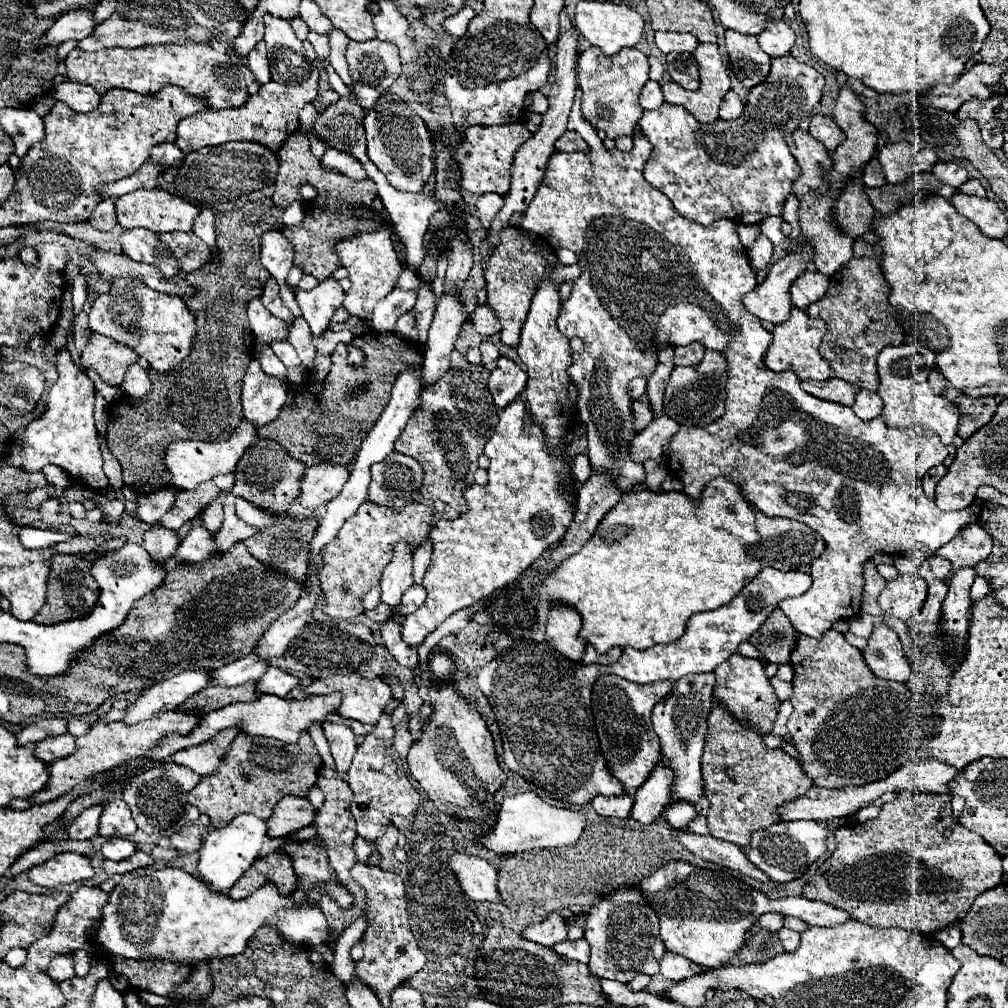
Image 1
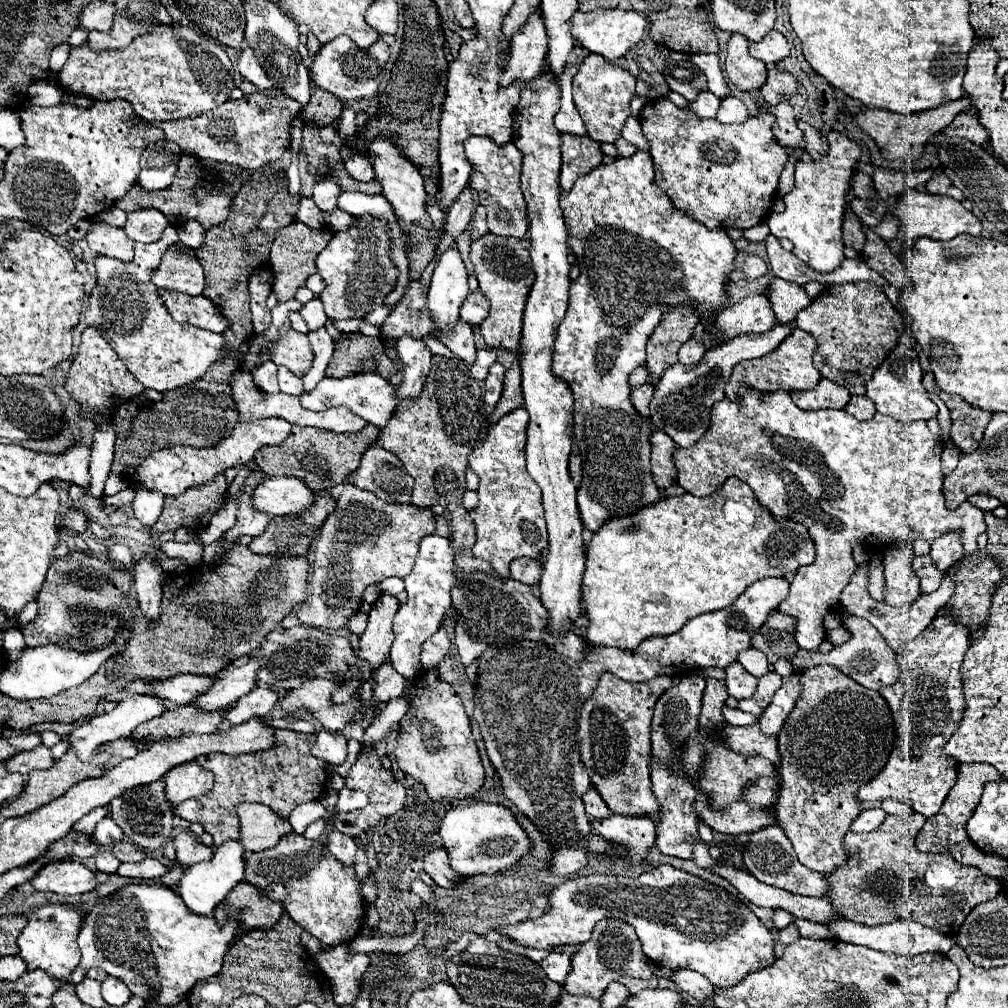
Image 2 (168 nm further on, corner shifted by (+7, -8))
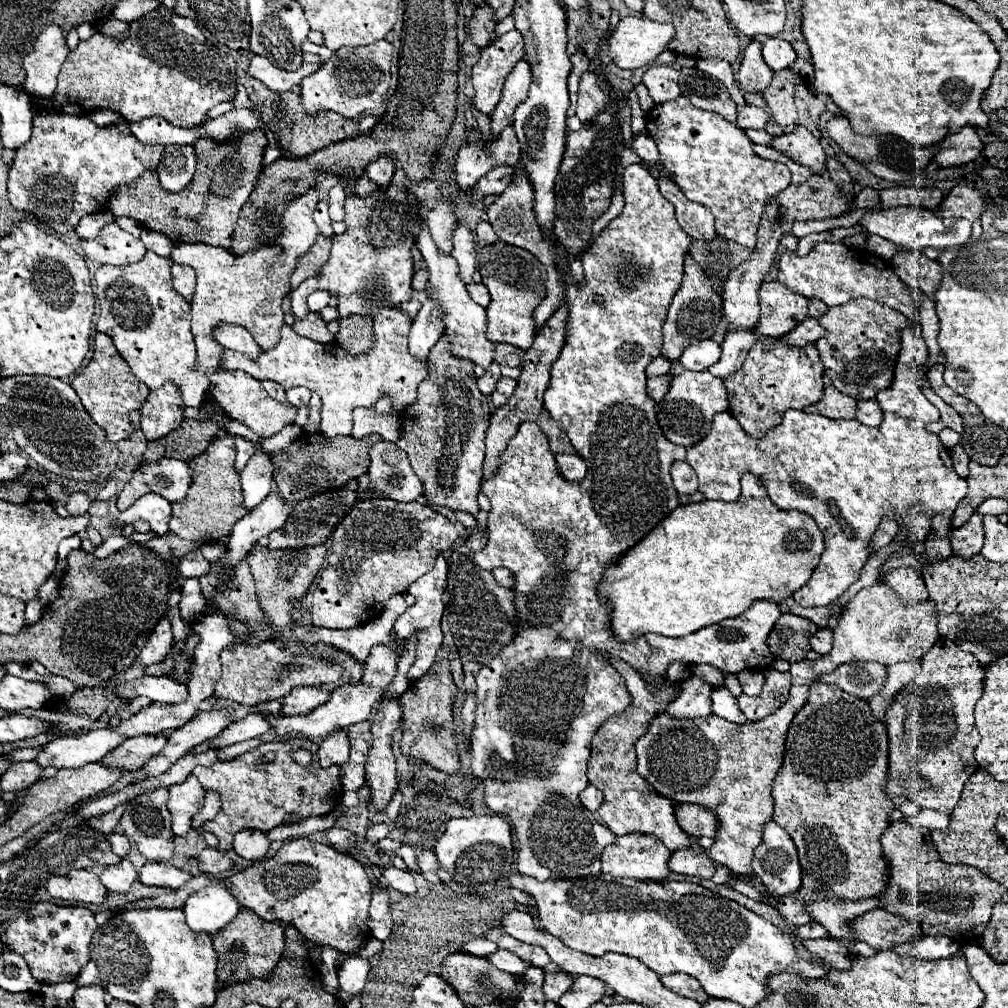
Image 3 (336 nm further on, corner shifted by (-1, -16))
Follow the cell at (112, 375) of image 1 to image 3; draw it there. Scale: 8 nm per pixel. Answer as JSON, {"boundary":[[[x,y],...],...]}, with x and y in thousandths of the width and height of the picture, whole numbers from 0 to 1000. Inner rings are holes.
{"boundary":[[[96,329],[94,333],[94,351],[90,359],[70,377],[72,387],[80,395],[84,407],[88,413],[98,421],[110,438],[126,437],[132,431],[132,423],[128,419],[128,409],[138,407],[142,403],[142,397],[146,395],[146,383],[136,377],[136,373],[130,369],[128,361],[118,353],[112,337],[106,331]]]}

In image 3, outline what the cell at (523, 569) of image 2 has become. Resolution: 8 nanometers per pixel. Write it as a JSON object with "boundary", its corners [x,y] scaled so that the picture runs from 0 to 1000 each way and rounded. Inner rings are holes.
{"boundary":[[[489,563],[487,567],[489,567],[489,573],[493,575],[493,579],[497,579],[501,583],[509,581],[509,569],[505,565],[501,565],[501,563]]]}

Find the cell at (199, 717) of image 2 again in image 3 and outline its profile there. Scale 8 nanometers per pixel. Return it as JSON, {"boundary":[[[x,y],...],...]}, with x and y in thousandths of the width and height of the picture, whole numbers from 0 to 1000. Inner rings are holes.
{"boundary":[[[136,730],[136,732],[126,732],[118,742],[110,744],[100,758],[106,762],[118,762],[118,764],[134,764],[140,758],[144,758],[150,750],[158,748],[162,740],[166,738],[164,730]]]}

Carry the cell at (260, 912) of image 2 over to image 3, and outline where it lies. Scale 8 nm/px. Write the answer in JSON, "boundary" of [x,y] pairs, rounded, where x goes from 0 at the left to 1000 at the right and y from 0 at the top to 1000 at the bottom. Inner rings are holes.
{"boundary":[[[239,903],[233,913],[211,931],[211,940],[215,944],[215,972],[219,978],[229,978],[237,974],[245,974],[249,970],[269,970],[273,956],[279,950],[283,938],[283,925],[279,915],[263,915],[253,905]]]}

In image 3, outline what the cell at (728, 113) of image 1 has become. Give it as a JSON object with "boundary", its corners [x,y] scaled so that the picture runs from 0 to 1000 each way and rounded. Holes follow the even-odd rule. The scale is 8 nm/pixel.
{"boundary":[[[739,105],[733,109],[731,115],[731,125],[733,127],[747,127],[747,129],[759,129],[765,121],[765,113],[759,111],[757,107],[749,107],[749,105]]]}

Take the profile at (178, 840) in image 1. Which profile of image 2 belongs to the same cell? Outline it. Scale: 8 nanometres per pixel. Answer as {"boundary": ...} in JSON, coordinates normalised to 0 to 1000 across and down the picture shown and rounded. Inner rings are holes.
{"boundary":[[[180,825],[174,829],[172,833],[174,837],[174,843],[176,843],[176,855],[184,861],[195,857],[195,855],[203,855],[203,853],[209,853],[209,847],[211,843],[201,839],[189,825]]]}

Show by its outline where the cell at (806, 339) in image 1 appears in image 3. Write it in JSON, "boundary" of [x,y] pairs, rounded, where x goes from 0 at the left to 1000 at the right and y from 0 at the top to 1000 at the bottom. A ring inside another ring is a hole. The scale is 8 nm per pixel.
{"boundary":[[[757,333],[755,339],[745,343],[737,365],[719,377],[719,385],[723,391],[723,409],[735,425],[745,435],[757,435],[761,427],[777,417],[779,407],[799,405],[816,393],[816,361],[807,339],[791,345],[783,343],[777,335]]]}

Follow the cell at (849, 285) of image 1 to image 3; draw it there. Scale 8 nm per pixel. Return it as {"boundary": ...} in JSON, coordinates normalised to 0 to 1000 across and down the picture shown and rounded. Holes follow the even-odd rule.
{"boundary":[[[850,296],[822,306],[818,313],[813,315],[813,319],[820,329],[811,339],[811,347],[818,363],[818,373],[824,375],[832,389],[848,397],[862,397],[886,379],[890,349],[894,347],[892,335],[896,323],[900,323],[900,315],[896,312],[872,300]]]}

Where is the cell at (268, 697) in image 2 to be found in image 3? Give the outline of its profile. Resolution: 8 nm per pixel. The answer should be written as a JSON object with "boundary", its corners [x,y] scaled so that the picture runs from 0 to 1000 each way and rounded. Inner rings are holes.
{"boundary":[[[247,708],[243,710],[241,714],[237,714],[235,718],[227,718],[219,728],[215,728],[213,732],[209,734],[203,734],[201,738],[193,740],[189,746],[193,748],[199,748],[199,746],[205,746],[207,742],[213,744],[213,742],[221,742],[221,740],[229,740],[233,736],[241,736],[241,734],[249,734],[249,732],[255,732],[259,728],[263,728],[269,720],[265,718],[265,714],[261,714],[259,708]]]}

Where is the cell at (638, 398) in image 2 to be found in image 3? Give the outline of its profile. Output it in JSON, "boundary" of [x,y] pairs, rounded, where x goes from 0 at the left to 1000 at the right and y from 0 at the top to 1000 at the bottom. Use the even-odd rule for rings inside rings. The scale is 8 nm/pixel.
{"boundary":[[[660,371],[660,373],[646,373],[642,375],[642,387],[644,387],[644,393],[654,399],[658,397],[658,393],[662,391],[664,383],[666,383],[666,375],[668,371]]]}

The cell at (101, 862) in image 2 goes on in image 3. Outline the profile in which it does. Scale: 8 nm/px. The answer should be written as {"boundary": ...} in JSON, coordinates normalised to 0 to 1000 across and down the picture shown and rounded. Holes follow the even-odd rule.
{"boundary":[[[124,851],[114,859],[104,859],[98,865],[98,873],[102,875],[102,879],[108,885],[116,885],[116,887],[124,887],[128,885],[130,877],[136,873],[136,865],[132,861],[132,857]]]}

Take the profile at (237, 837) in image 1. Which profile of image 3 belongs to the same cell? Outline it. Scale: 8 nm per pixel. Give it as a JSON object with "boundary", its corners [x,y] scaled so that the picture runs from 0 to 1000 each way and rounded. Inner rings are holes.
{"boundary":[[[211,877],[188,889],[182,905],[191,925],[213,929],[235,909],[237,897],[233,897],[229,885],[221,881],[221,877]]]}

